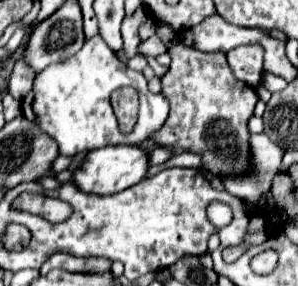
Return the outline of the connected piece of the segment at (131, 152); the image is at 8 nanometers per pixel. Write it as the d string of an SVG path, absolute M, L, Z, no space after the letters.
M136 145L100 147L98 151L88 151L84 163L72 173L72 183L84 193L114 195L140 183L146 177L146 169L148 169L148 153Z

